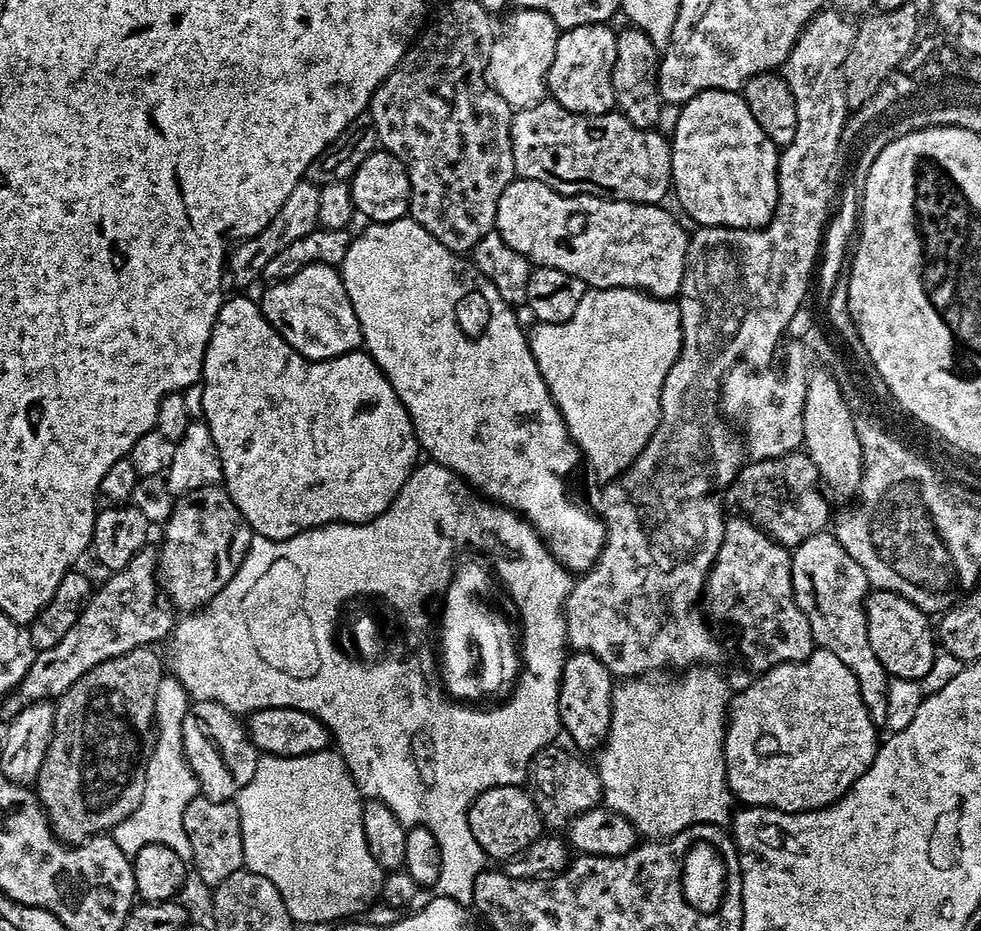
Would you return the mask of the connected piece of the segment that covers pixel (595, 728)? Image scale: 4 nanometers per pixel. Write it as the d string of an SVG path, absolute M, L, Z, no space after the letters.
M573 651L564 661L560 689L557 694L559 723L563 731L577 744L575 747L599 749L608 739L612 721L612 689L614 677L592 652Z

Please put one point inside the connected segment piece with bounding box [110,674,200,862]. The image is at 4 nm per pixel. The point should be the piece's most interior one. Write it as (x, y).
(170, 786)

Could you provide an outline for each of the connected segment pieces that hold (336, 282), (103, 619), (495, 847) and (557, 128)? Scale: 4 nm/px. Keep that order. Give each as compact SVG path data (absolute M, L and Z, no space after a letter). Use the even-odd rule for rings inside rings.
M311 264L298 274L267 285L258 303L264 316L286 338L295 352L308 360L333 360L347 352L355 352L364 343L364 335L354 314L350 294L346 294L343 275L331 264Z
M144 547L134 554L126 567L107 578L109 580L101 588L99 585L98 590L93 591L86 610L82 610L78 622L70 626L62 642L58 642L58 646L50 646L50 650L36 652L30 670L26 670L20 685L3 697L2 704L8 718L17 716L25 705L37 704L39 700L55 701L63 692L70 690L82 674L94 670L94 666L135 648L155 645L155 640L163 641L169 635L169 625L160 621L164 612L156 605L158 552L155 547Z
M519 784L494 786L478 795L468 807L468 821L470 834L474 834L478 846L482 846L485 857L492 859L493 856L497 862L517 856L542 834L540 810L536 807L533 793Z
M545 98L529 108L513 111L512 153L516 176L537 180L561 196L601 196L607 200L625 200L631 204L660 204L672 186L672 145L659 130L639 128L613 110L597 116L566 110L559 102Z

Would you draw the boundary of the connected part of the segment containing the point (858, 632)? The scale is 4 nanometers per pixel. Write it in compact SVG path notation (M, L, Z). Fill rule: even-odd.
M825 530L814 534L814 538L806 538L806 542L792 552L792 589L802 614L806 614L810 622L813 641L852 671L853 681L860 686L860 702L868 710L869 721L883 726L890 677L870 646L864 613L864 598L870 585L862 566L842 550L831 531Z

